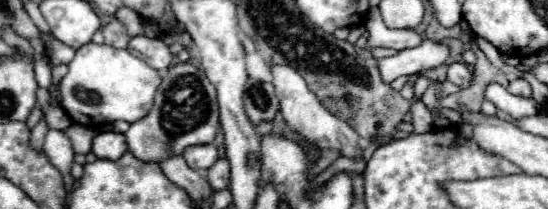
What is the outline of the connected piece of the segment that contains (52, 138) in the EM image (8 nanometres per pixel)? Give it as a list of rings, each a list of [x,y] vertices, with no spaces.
[[[48,130],[46,140],[44,140],[44,154],[62,172],[66,190],[72,190],[74,178],[70,174],[70,166],[74,162],[74,150],[72,150],[72,142],[64,134],[64,130]]]

